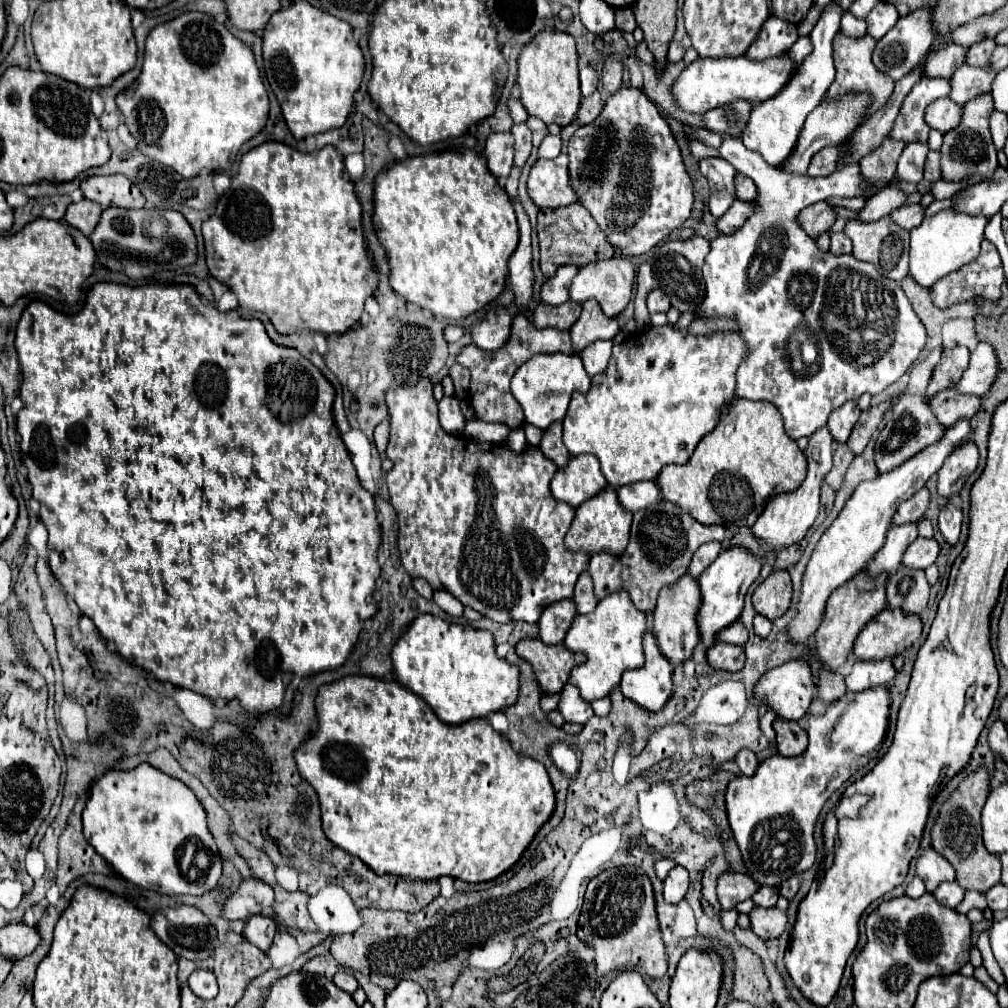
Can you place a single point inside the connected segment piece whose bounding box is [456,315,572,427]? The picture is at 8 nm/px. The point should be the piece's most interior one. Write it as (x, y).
(491, 371)

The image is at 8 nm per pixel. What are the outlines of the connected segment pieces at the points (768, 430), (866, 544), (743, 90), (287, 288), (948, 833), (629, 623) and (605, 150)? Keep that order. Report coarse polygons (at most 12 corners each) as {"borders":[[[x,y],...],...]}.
{"borders":[[[738,399],[658,475],[696,521],[752,527],[806,479],[768,401]],[[970,421],[852,493],[802,577],[790,645],[884,545],[892,515],[942,467]],[[788,51],[754,61],[698,57],[678,77],[682,109],[706,113],[780,93]],[[332,145],[242,155],[210,275],[280,335],[342,335],[378,289]],[[986,769],[962,781],[932,829],[932,847],[964,889],[1000,883],[980,811]],[[624,591],[578,615],[564,639],[582,699],[644,665],[646,613]],[[622,87],[568,141],[570,181],[622,255],[690,217],[658,107]]]}

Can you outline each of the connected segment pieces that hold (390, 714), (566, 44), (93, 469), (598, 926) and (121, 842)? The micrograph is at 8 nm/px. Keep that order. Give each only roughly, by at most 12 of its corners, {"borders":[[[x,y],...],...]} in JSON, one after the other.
{"borders":[[[398,681],[320,687],[294,753],[378,875],[492,881],[540,761]],[[542,31],[518,57],[520,99],[546,125],[582,101],[574,37]],[[192,285],[16,329],[48,565],[246,715],[380,577],[334,387]],[[640,867],[588,883],[578,937],[600,975],[628,965],[654,979],[668,955]],[[108,770],[84,837],[118,875],[204,895],[222,857],[198,797]]]}

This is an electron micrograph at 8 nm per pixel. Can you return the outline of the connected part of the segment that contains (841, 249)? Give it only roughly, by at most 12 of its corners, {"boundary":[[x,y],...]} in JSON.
{"boundary":[[844,231],[832,233],[830,251],[852,253]]}

